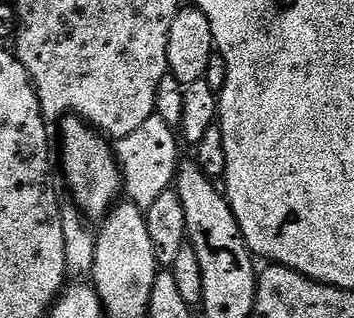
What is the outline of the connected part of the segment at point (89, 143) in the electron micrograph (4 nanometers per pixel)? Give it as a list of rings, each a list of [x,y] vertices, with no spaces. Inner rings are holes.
[[[67,116],[61,119],[62,126],[62,170],[70,185],[73,205],[82,211],[87,219],[105,219],[114,209],[123,193],[122,170],[114,157],[111,143],[90,123],[82,118]],[[119,194],[119,195],[118,195]]]

